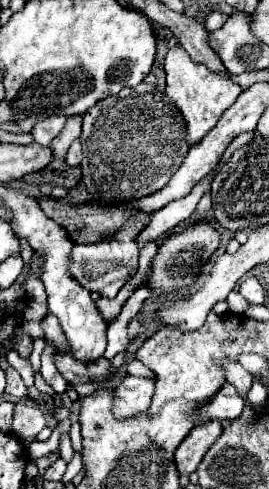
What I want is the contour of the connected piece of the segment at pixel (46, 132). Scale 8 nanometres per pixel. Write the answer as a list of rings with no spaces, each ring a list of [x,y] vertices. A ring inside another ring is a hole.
[[[48,116],[48,120],[40,120],[40,124],[36,124],[30,134],[34,136],[34,142],[38,142],[40,146],[48,146],[50,140],[62,132],[64,124],[64,116]]]

